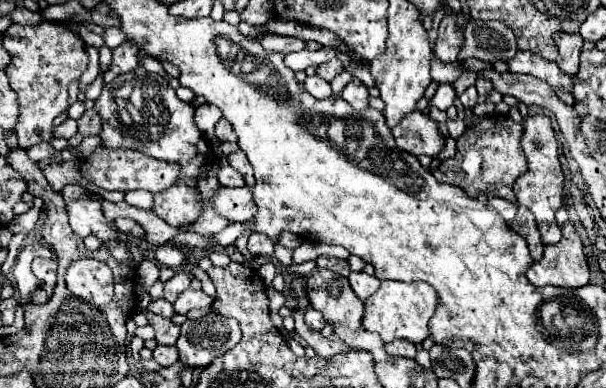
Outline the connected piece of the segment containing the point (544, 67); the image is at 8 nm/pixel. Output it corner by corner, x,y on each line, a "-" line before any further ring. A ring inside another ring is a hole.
518,51
514,55
514,59
508,63
512,73
524,73
524,75
532,75
536,79
546,81
550,87
554,89
562,89
562,91
572,91
576,83
580,83
578,77
570,77
564,71
558,69
556,63
550,63
538,55
532,55
530,51

